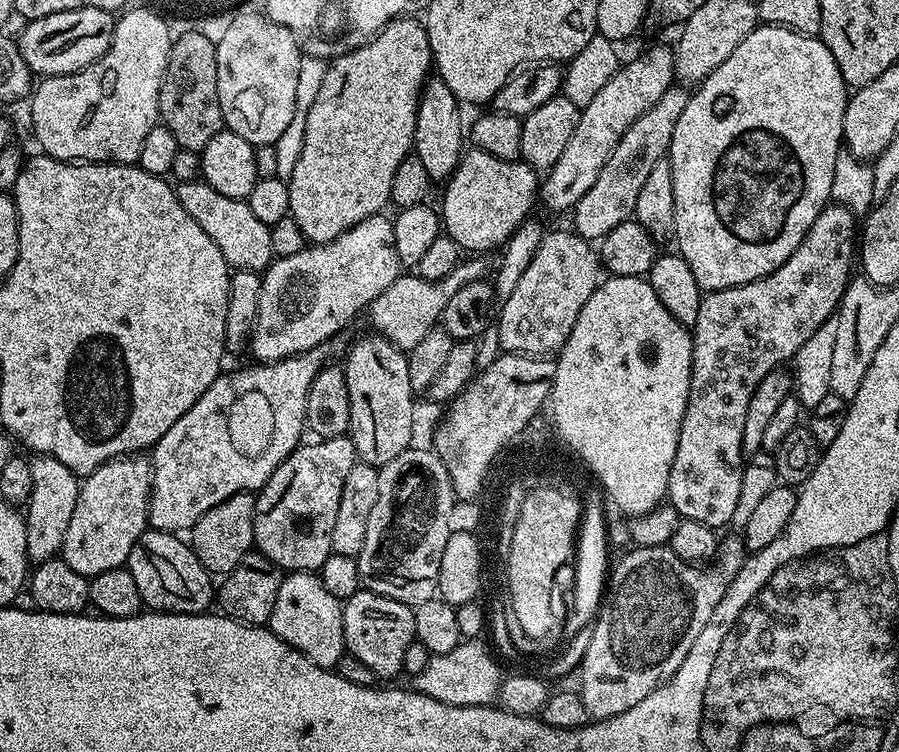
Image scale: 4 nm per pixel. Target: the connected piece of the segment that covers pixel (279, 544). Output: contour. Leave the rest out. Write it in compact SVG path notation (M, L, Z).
M351 435L335 436L329 440L317 439L316 444L301 443L270 474L270 478L255 493L254 544L270 562L288 572L316 572L333 552L332 535L334 518L338 518L338 502L342 502L342 486L346 486L346 474L358 462L356 447Z

